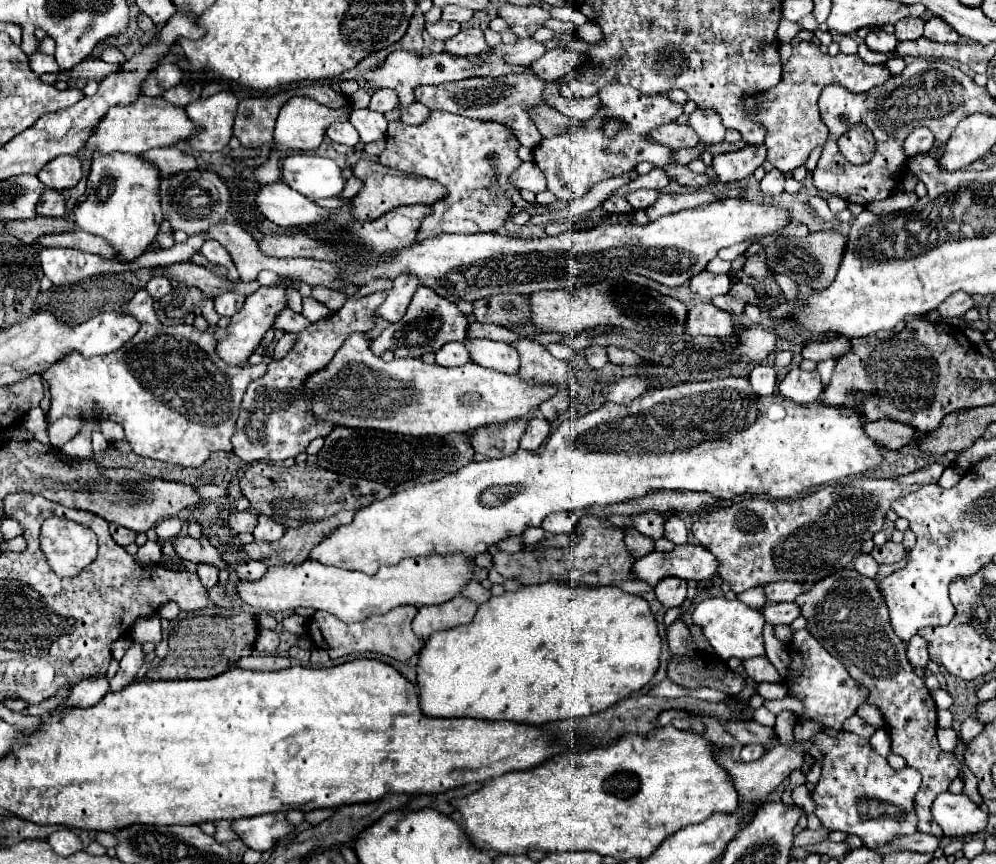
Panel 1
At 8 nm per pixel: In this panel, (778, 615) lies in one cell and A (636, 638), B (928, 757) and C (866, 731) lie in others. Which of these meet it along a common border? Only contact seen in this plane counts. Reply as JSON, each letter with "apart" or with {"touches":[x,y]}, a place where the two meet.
{"A":"apart","B":{"touches":[798,607]},"C":"apart"}

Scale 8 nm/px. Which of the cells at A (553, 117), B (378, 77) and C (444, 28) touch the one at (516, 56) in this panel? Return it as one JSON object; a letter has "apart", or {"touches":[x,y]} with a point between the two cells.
{"A":"apart","B":{"touches":[507,61]},"C":"apart"}

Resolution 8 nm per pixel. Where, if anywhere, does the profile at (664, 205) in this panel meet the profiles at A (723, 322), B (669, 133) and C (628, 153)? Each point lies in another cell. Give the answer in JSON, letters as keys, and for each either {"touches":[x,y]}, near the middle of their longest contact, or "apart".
{"A":"apart","B":"apart","C":{"touches":[699,188]}}

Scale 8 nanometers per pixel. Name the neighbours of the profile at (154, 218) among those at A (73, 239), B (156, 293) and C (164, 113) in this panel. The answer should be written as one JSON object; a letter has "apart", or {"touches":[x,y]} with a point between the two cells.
{"A":{"touches":[103,238]},"B":"apart","C":{"touches":[117,151]}}

